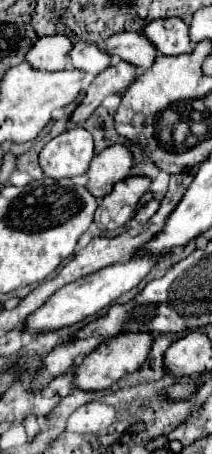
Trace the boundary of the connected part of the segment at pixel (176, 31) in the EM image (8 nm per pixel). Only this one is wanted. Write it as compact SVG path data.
M178 17L156 19L144 27L144 33L154 43L154 47L164 55L192 53L194 49L188 37L188 25Z

